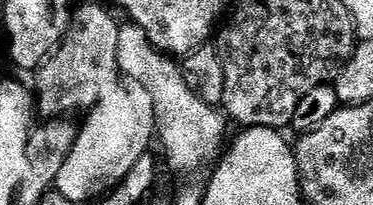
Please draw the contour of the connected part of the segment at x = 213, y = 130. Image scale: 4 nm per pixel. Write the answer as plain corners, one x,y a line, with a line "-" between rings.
133,22
121,25
118,36
118,62
121,73
134,84
142,86
154,102
158,140
164,146
169,166
178,174
194,174
221,146
228,127
227,117
203,100
188,84
187,78
171,57
161,53
151,44
146,32

